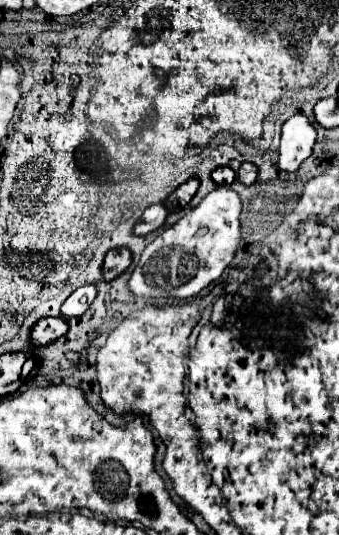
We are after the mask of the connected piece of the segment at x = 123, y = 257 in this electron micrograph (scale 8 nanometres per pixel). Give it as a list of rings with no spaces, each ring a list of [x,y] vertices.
[[[124,247],[120,249],[112,249],[108,251],[106,259],[104,259],[104,265],[102,265],[102,275],[106,281],[112,281],[116,279],[120,273],[124,273],[132,263],[132,253]]]

